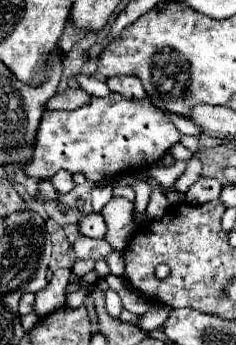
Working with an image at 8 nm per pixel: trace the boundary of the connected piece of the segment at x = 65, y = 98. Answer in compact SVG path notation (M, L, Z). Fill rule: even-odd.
M67 89L65 93L55 93L53 99L49 99L47 109L79 109L87 103L91 103L91 97L83 89Z

